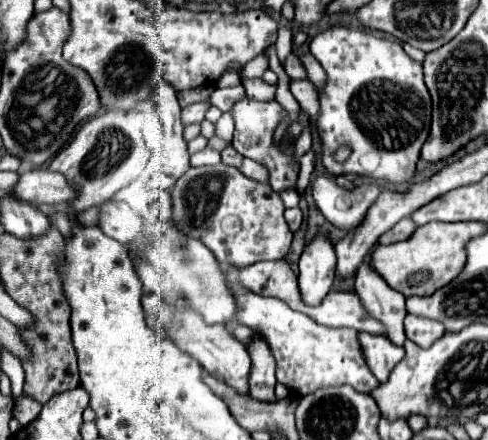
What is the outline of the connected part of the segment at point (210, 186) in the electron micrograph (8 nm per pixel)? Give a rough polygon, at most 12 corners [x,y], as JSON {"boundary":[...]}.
{"boundary":[[225,163],[171,189],[171,223],[221,267],[283,259],[281,197]]}

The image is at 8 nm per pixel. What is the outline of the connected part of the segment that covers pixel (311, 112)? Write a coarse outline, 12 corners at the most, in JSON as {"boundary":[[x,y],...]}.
{"boundary":[[291,79],[293,97],[311,119],[319,101],[309,79]]}

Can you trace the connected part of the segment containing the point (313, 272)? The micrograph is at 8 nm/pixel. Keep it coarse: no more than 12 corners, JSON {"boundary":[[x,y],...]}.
{"boundary":[[317,235],[299,259],[303,303],[317,305],[335,279],[333,245]]}

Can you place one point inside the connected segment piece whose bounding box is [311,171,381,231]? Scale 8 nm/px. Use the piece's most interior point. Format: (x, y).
(346, 208)

